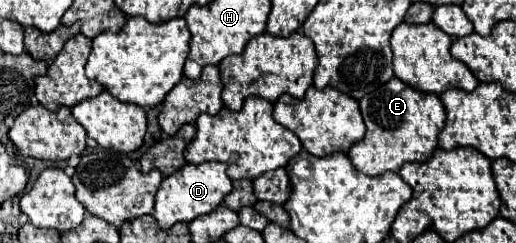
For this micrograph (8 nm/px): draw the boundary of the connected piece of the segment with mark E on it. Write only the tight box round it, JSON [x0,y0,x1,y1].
[347,78,447,176]

